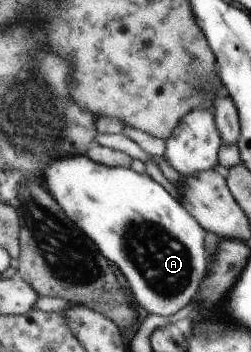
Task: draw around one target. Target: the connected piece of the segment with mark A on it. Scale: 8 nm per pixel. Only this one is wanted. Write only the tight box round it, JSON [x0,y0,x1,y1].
[42,154,207,315]

